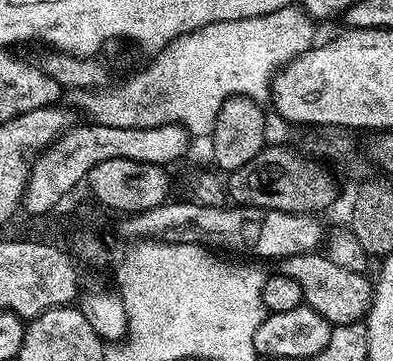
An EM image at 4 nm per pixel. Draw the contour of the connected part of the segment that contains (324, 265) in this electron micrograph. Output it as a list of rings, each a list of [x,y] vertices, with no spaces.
[[[321,252],[300,254],[290,258],[282,258],[279,272],[295,284],[299,284],[304,305],[310,306],[319,316],[323,316],[333,326],[342,326],[348,322],[360,322],[368,315],[373,304],[374,285],[368,277],[350,268],[340,267],[333,256],[324,258]]]

